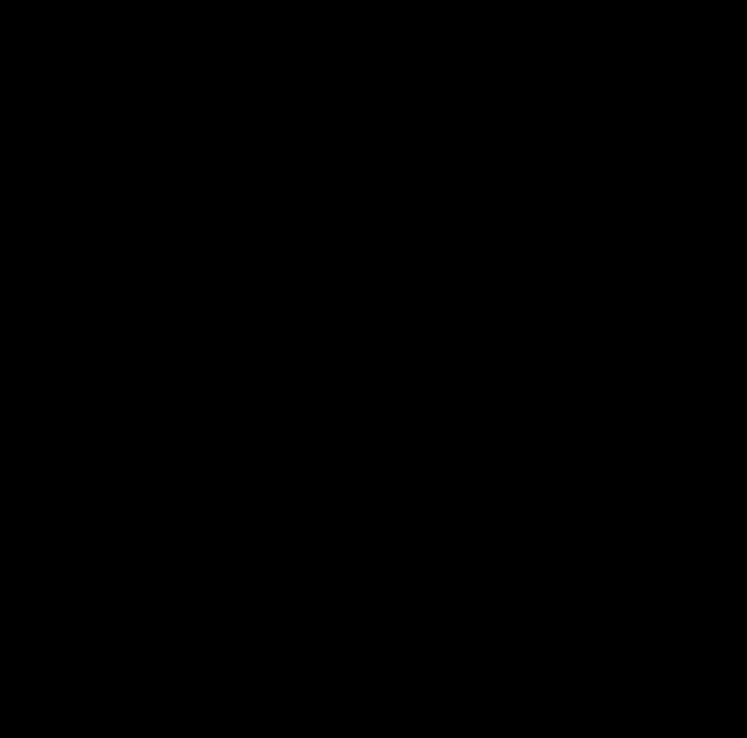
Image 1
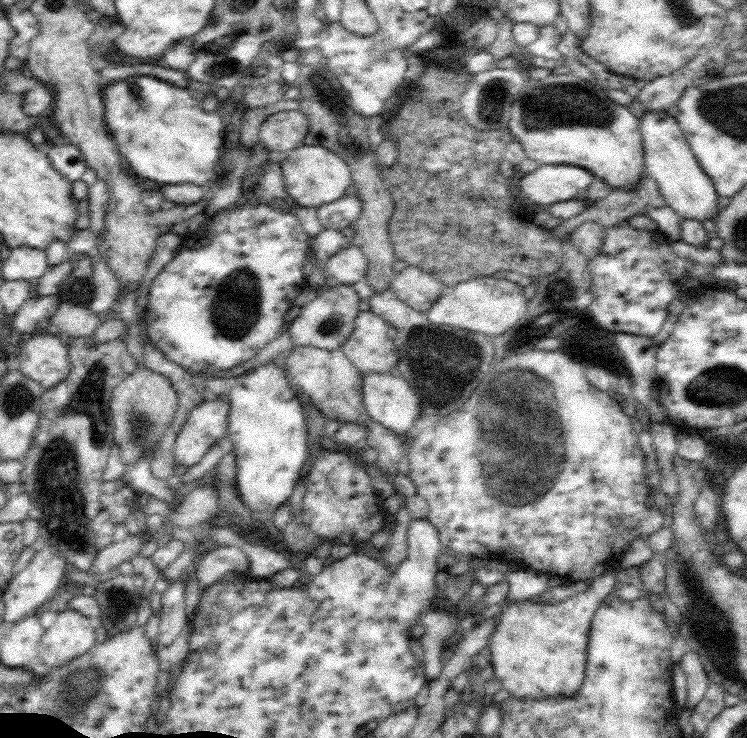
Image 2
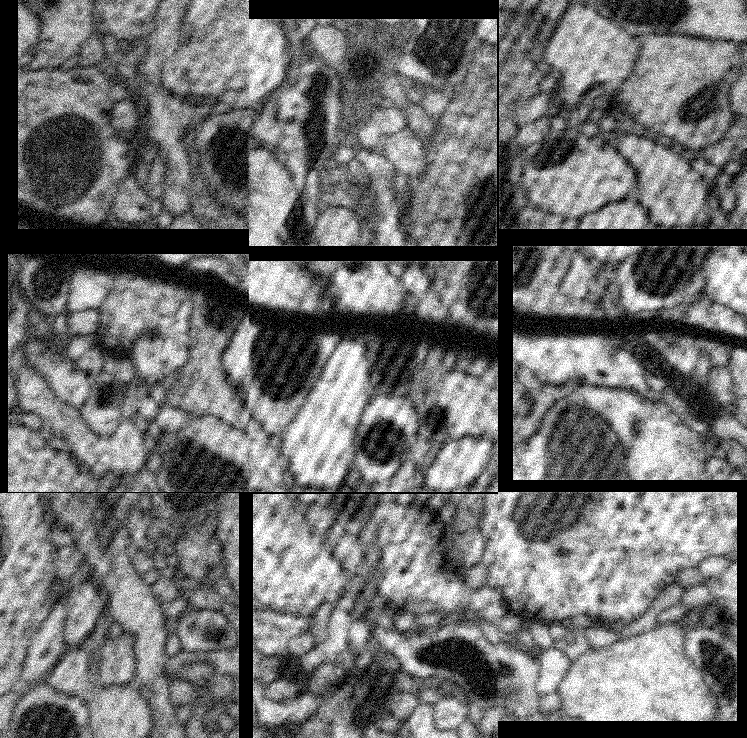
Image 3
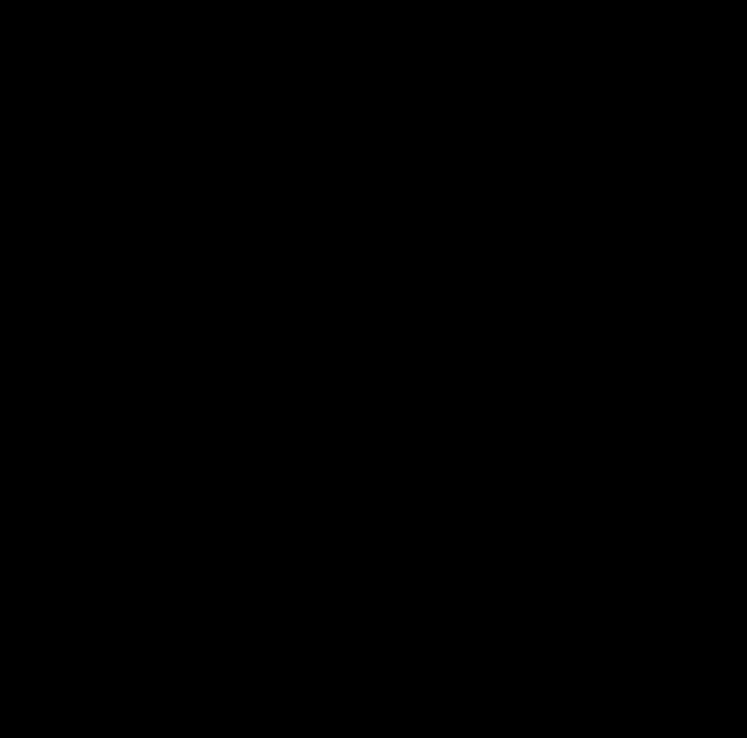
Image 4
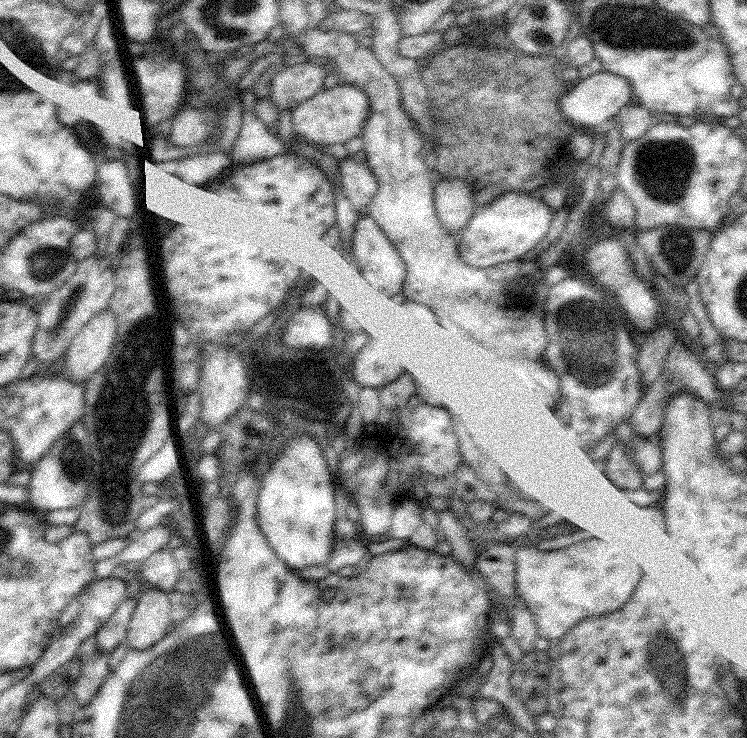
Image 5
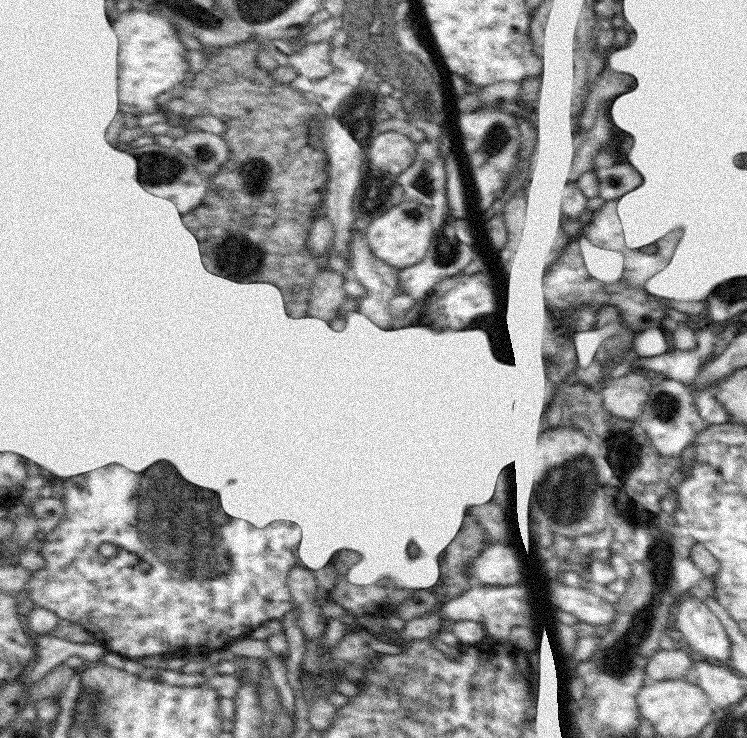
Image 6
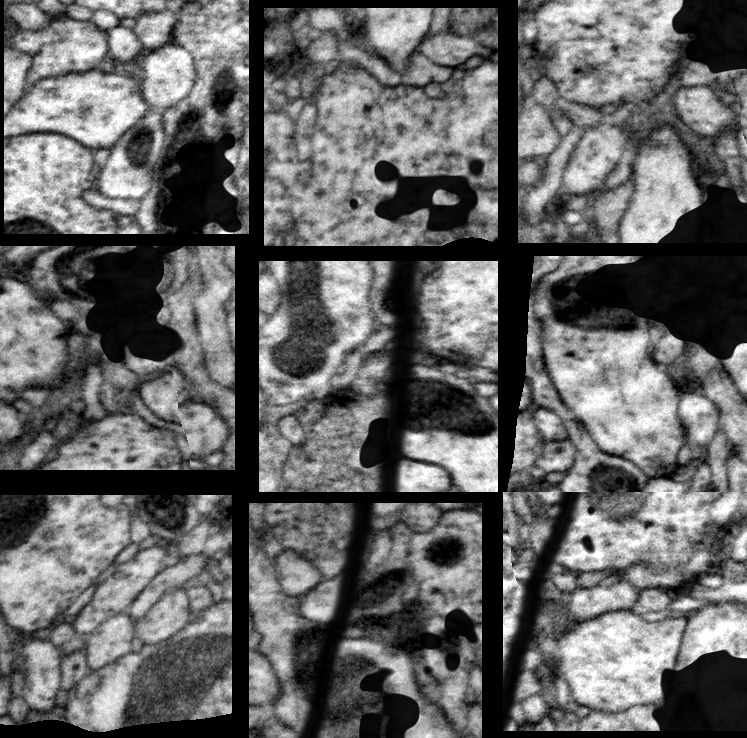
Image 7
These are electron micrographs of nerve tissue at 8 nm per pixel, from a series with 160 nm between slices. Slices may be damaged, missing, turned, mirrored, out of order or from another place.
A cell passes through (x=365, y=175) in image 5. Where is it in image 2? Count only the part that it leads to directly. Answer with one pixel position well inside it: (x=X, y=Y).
(x=349, y=265)

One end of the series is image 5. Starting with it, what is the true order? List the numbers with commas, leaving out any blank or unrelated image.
5, 7, 2, 6, 3

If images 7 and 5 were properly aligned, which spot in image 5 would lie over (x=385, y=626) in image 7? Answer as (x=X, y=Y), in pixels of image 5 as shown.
(x=606, y=257)

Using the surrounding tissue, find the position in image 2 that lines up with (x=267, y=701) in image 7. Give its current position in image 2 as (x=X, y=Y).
(x=395, y=409)

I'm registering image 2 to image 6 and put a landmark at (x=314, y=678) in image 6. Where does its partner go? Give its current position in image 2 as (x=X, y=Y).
(x=417, y=616)

